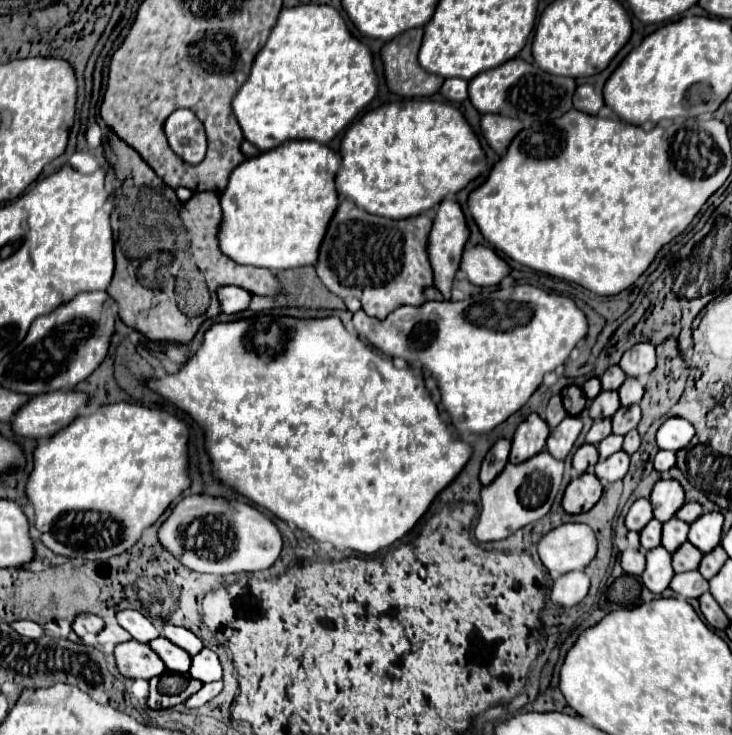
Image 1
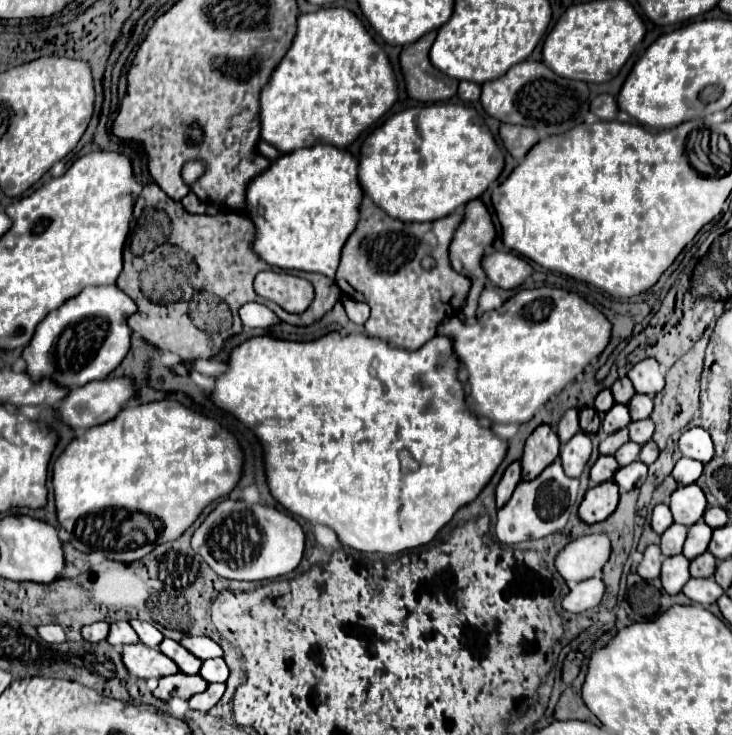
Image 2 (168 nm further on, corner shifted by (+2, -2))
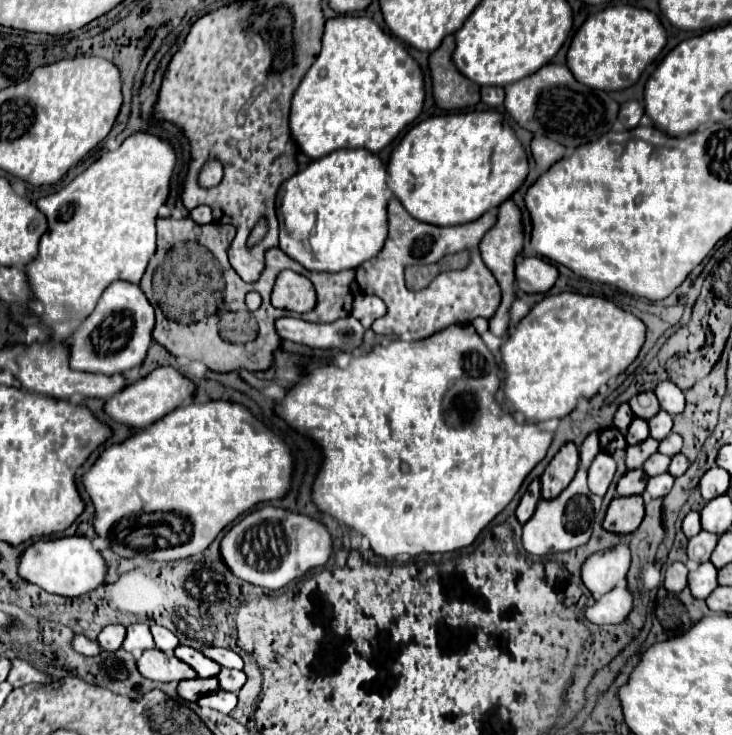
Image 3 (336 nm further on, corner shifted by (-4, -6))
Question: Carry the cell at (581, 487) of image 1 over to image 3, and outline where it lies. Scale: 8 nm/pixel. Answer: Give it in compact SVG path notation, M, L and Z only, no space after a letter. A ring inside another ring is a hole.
M641 495L617 497L611 501L607 509L603 529L617 535L627 535L627 533L633 533L641 525L643 517L645 517L645 505L643 505ZM637 511L639 511L639 523L637 523Z

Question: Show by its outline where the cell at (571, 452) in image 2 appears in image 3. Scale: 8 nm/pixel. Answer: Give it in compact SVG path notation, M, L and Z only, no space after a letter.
M599 453L597 459L593 461L593 465L589 467L589 487L591 487L591 491L599 497L605 497L609 485L615 481L615 471L617 471L615 459L607 453Z

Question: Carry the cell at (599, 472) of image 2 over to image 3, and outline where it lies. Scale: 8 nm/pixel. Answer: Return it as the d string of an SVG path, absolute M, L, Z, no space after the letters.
M635 469L635 471L629 471L627 475L623 475L617 483L617 493L621 497L629 497L629 495L641 495L645 491L645 481L647 481L647 475L643 469Z

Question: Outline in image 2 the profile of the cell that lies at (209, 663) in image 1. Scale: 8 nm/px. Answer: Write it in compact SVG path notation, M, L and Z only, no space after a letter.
M221 657L217 659L205 659L201 669L199 669L199 675L207 681L207 683L217 683L217 681L227 681L229 677L229 669L225 665L225 661Z

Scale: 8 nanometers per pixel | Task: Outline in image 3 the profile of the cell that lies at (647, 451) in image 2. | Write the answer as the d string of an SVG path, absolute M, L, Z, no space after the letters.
M675 455L673 459L671 459L671 467L669 467L669 473L671 475L675 475L675 477L679 477L679 475L683 475L685 471L689 469L689 459L685 457L685 455Z

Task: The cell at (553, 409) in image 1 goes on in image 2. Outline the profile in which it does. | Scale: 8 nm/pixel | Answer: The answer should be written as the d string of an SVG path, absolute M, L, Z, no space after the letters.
M567 409L559 423L557 423L557 435L559 439L569 439L571 435L575 435L575 431L579 429L579 421L577 421L577 409Z

